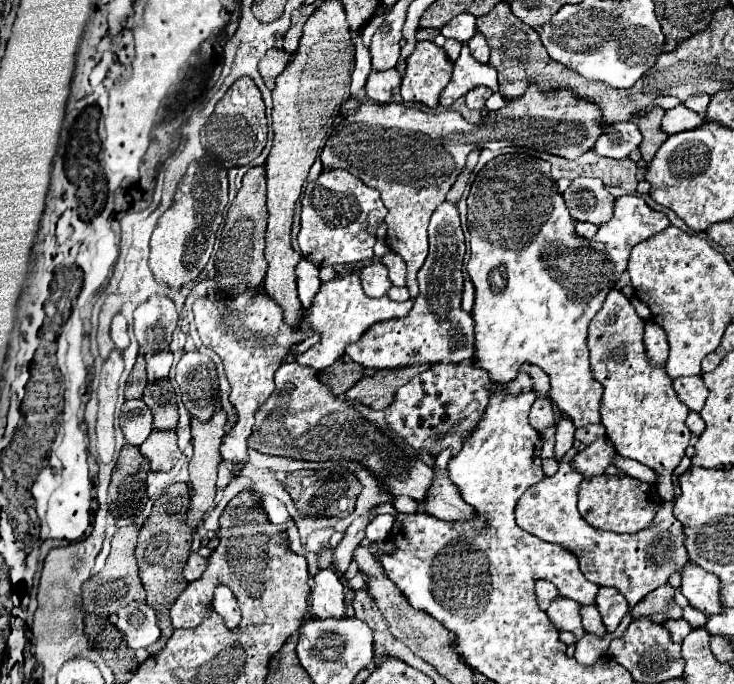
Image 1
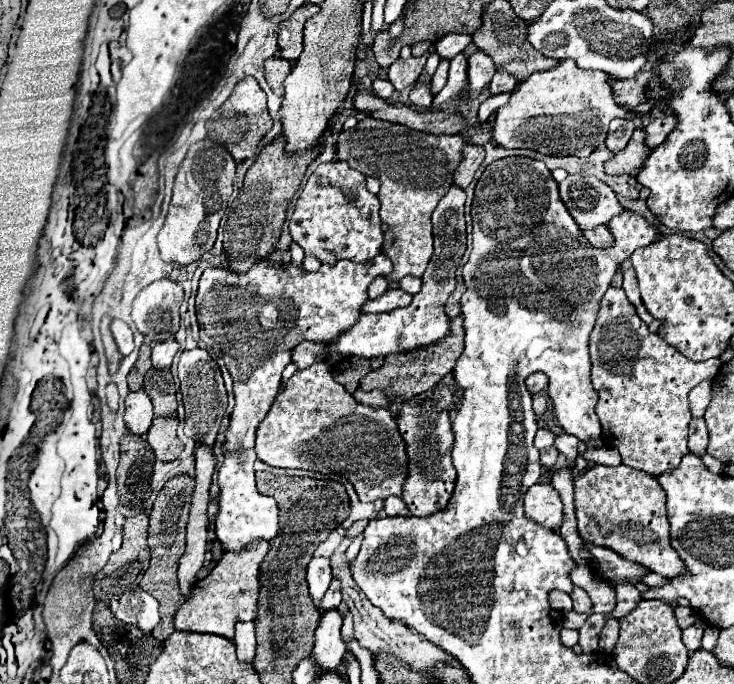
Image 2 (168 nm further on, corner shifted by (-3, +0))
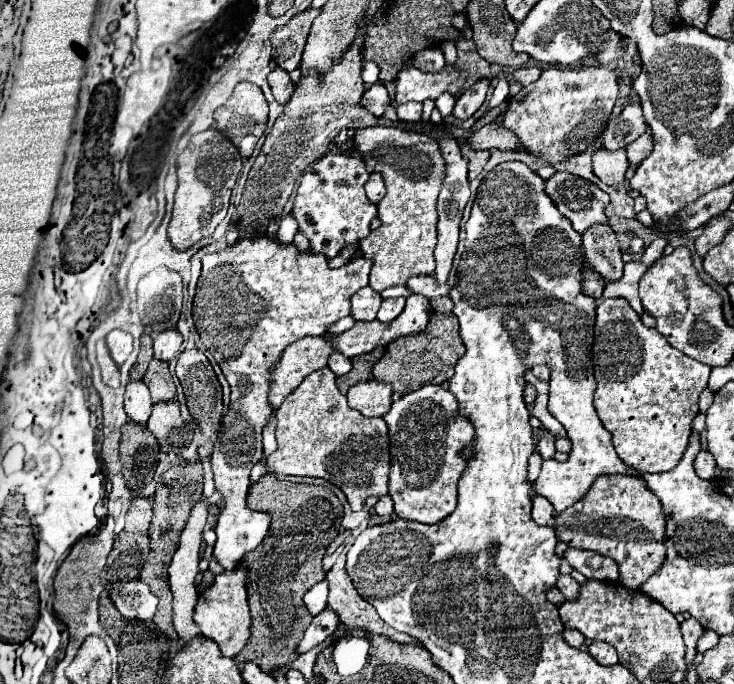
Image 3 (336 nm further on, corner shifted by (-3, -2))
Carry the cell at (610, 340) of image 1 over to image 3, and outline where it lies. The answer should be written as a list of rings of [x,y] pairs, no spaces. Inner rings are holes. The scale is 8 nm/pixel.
[[[604,299],[596,309],[592,351],[598,381],[594,407],[612,433],[618,457],[644,473],[674,469],[686,451],[692,419],[698,415],[698,395],[708,385],[710,367],[686,357],[656,329],[646,327],[626,299]]]

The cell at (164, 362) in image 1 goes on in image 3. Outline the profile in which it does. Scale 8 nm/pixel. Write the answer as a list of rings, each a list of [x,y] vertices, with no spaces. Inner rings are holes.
[[[168,329],[154,335],[154,357],[160,361],[172,361],[180,351],[182,335],[176,329]]]

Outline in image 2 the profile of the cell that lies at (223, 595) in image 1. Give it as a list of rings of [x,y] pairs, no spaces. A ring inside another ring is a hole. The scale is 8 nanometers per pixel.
[[[238,621],[236,623],[236,635],[234,635],[234,645],[240,661],[252,663],[254,659],[254,649],[256,649],[256,637],[254,637],[254,623]]]

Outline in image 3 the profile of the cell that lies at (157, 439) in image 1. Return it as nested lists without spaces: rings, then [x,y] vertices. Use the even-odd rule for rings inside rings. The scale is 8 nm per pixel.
[[[176,399],[154,403],[146,427],[154,433],[164,453],[182,453],[194,437],[194,431],[180,415],[180,403]]]

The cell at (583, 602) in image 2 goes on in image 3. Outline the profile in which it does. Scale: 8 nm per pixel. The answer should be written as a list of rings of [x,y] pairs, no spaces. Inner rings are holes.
[[[558,575],[556,587],[566,595],[566,599],[574,599],[578,595],[578,589],[580,589],[578,581],[572,575]]]

